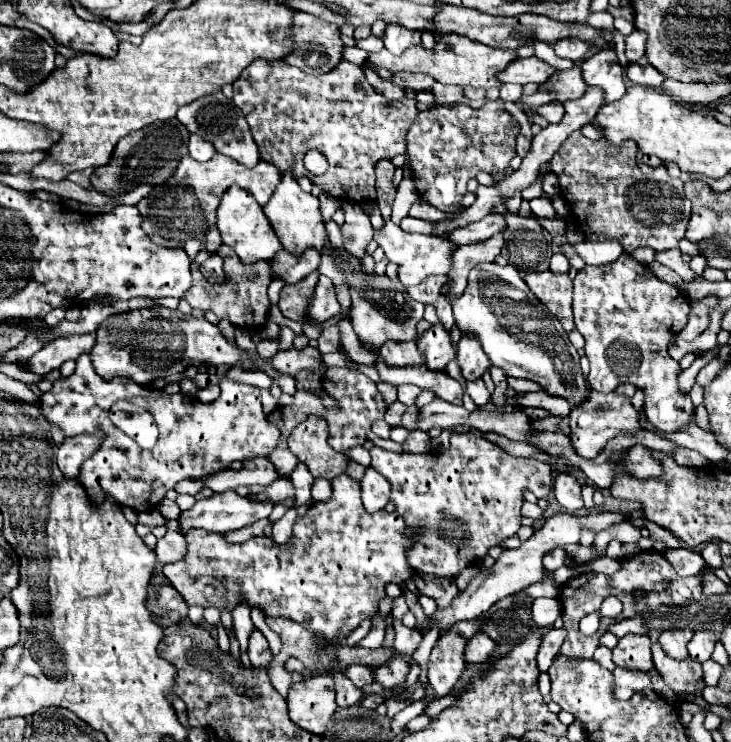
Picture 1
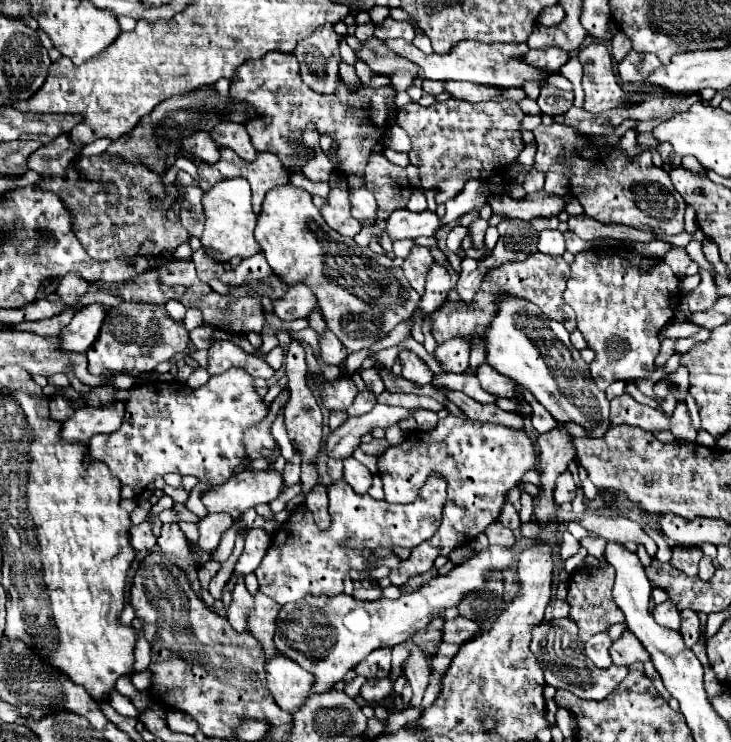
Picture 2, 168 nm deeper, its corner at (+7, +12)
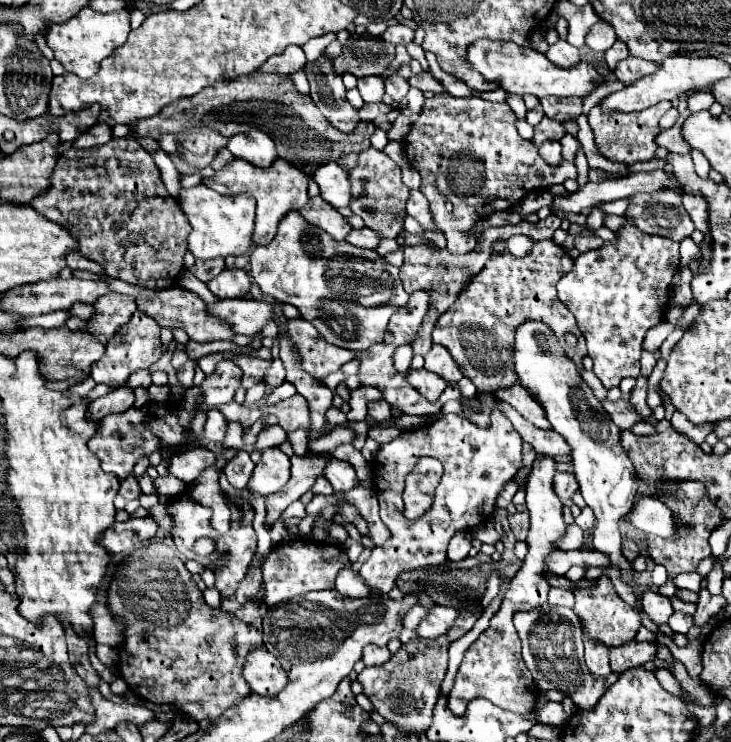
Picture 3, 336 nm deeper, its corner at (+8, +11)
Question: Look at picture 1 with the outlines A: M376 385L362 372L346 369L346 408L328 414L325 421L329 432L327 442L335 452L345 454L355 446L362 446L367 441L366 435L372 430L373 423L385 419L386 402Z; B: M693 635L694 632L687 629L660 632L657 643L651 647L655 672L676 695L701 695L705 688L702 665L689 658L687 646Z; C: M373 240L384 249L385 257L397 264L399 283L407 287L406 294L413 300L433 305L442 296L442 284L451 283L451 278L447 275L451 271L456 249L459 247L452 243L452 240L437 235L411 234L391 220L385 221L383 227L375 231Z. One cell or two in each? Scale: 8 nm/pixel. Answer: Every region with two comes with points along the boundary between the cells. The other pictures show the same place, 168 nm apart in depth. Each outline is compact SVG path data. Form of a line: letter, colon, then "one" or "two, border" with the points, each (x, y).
A: one
B: two, border (656, 643), (670, 658), (679, 660), (686, 659), (688, 656)
C: two, border (446, 275), (444, 273), (433, 273), (417, 284), (407, 287)

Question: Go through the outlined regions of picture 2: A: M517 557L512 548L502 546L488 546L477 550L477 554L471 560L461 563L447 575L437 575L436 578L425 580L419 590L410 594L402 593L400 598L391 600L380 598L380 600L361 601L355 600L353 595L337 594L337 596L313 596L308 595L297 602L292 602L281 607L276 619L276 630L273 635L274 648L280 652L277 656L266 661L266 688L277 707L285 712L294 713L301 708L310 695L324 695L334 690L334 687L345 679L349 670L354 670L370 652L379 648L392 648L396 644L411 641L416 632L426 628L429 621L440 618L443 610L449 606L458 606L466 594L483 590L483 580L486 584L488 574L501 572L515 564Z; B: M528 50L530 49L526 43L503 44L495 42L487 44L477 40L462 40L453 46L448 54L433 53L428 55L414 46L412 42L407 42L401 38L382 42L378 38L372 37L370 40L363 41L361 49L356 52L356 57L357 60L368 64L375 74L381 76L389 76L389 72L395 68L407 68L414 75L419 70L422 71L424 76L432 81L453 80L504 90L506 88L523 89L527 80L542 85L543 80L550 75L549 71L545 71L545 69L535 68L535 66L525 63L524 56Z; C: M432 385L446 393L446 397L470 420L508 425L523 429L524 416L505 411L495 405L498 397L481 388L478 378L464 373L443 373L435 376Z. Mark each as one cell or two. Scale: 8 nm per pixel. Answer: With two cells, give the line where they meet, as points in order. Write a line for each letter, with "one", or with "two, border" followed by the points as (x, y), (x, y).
A: two, border (280, 654), (296, 661), (313, 677), (312, 686), (309, 689), (311, 693)
B: two, border (383, 43), (392, 51), (414, 63), (419, 69)
C: two, border (445, 392), (447, 390), (460, 390), (481, 403), (494, 403)

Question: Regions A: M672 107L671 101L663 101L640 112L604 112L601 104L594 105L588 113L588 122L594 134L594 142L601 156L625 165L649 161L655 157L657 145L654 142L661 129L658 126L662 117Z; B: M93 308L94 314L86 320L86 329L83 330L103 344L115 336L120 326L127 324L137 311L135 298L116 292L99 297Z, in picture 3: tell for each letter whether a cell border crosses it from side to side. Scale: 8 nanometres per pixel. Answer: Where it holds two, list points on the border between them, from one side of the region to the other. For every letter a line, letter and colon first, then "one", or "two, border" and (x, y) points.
A: one
B: one

